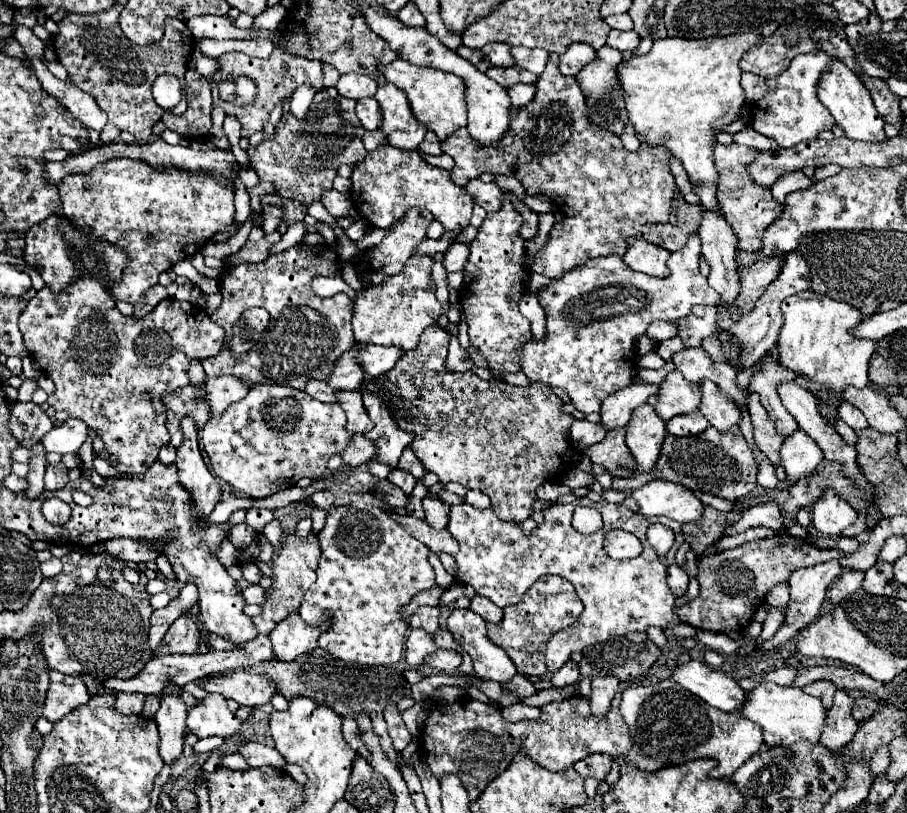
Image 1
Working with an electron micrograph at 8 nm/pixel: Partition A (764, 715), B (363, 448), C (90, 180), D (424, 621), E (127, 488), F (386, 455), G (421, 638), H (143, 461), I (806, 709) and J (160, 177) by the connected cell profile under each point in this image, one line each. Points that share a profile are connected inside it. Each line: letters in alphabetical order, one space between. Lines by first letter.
A I
B
C J
D
E
F
G
H

